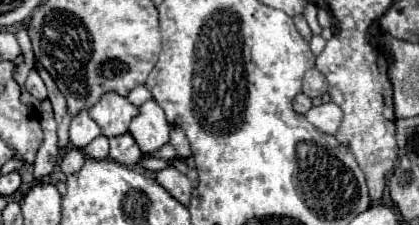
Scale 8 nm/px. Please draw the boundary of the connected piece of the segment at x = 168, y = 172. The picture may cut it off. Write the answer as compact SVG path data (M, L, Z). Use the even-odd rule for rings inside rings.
M165 167L155 173L155 179L159 185L169 189L169 193L173 193L173 197L177 197L177 201L181 201L183 205L189 205L191 183L189 183L187 175L183 175L175 167Z

